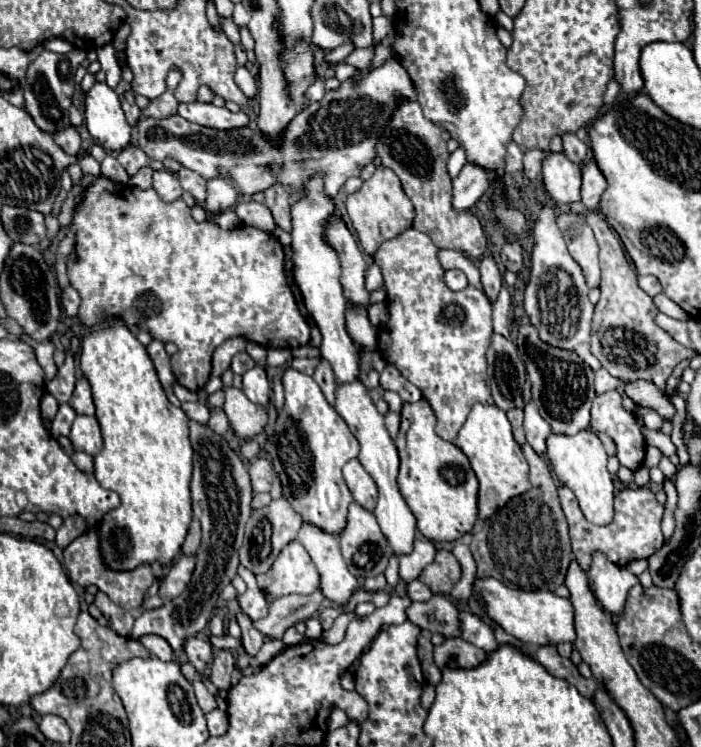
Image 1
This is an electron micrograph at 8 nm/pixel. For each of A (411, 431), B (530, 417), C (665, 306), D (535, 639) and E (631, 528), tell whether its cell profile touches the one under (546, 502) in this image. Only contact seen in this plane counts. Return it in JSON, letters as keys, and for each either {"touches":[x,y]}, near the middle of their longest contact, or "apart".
{"A":{"touches":[474,526]},"B":{"touches":[534,450]},"C":"apart","D":{"touches":[511,587]},"E":{"touches":[566,522]}}

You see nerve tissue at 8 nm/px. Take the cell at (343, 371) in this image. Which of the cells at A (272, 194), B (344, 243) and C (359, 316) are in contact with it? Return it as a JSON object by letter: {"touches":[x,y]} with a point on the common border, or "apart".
{"A":{"touches":[290,217]},"B":{"touches":[338,258]},"C":{"touches":[348,331]}}

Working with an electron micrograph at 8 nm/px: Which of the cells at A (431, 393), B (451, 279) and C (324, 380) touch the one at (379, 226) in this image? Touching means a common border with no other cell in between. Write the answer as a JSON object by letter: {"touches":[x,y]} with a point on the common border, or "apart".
{"A":{"touches":[389,239]},"B":"apart","C":"apart"}

